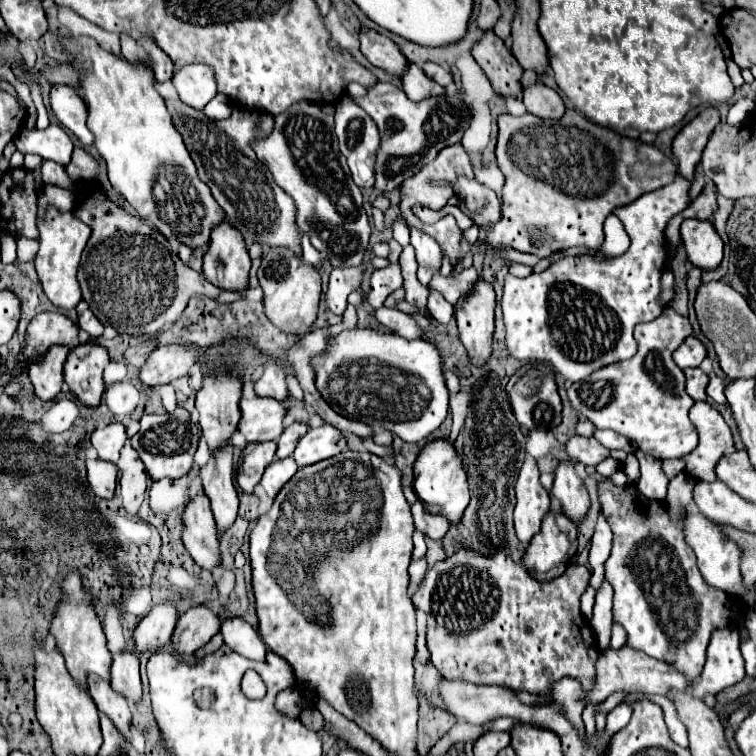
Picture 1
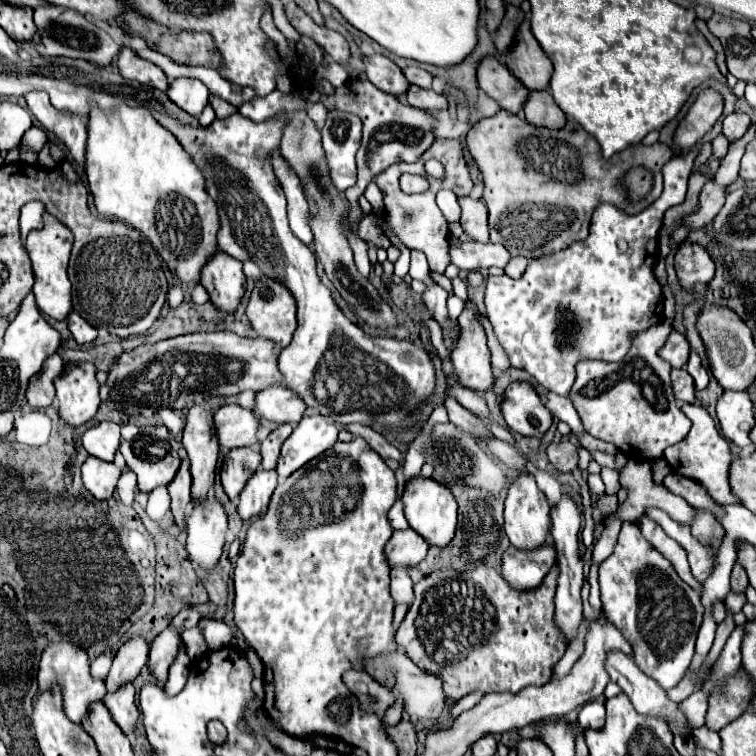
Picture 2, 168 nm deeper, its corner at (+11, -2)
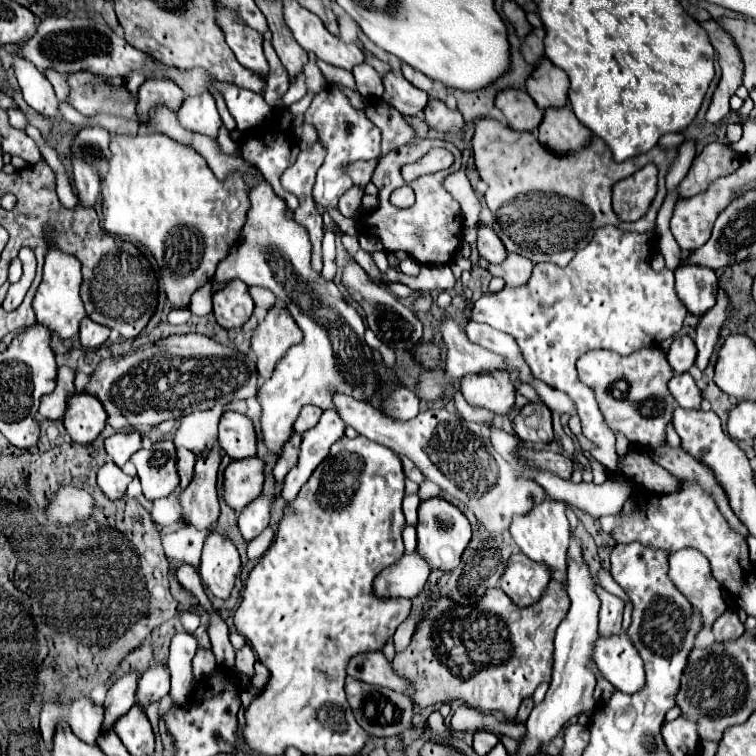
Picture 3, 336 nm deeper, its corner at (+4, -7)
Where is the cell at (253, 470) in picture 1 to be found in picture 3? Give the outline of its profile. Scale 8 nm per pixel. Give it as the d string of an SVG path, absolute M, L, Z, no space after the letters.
M247 457L231 461L223 473L223 487L225 487L225 503L241 511L245 505L249 505L255 497L261 495L263 489L263 459L259 457Z

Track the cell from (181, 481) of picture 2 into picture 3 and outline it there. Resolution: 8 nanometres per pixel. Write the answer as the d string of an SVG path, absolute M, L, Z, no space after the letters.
M185 447L177 449L177 473L181 477L181 489L185 489L191 479L193 479L193 467L195 467L195 455L191 451L187 451Z

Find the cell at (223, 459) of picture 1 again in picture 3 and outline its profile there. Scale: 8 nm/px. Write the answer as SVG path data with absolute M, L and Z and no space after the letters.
M209 531L203 545L199 575L215 597L219 599L229 597L239 567L241 567L241 559L233 541L227 535Z

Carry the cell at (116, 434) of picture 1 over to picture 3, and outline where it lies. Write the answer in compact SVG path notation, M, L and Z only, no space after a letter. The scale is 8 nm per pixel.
M137 431L115 433L105 439L105 451L117 467L123 467L129 461L129 457L139 449L141 449L141 435Z

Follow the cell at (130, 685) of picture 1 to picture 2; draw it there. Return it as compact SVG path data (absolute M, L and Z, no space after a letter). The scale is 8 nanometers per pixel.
M124 684L122 688L118 688L116 692L112 694L106 694L104 696L104 706L108 708L112 720L120 726L120 730L124 734L130 734L136 730L136 724L138 724L138 718L140 718L140 712L134 704L134 686L132 684Z

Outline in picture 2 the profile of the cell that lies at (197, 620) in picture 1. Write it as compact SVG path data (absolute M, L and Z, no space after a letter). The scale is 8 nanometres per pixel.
M166 628L160 632L152 644L150 644L150 654L148 654L148 670L158 682L166 682L168 678L168 668L174 662L180 646L180 634L174 628Z

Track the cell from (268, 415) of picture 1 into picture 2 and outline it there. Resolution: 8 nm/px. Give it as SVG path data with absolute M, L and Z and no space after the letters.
M226 404L214 412L214 426L220 446L240 448L256 444L260 424L250 410L240 408L238 404Z

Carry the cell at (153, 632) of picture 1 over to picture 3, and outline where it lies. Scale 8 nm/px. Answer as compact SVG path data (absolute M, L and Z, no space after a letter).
M129 671L123 677L119 677L111 689L107 691L105 699L105 721L103 721L103 731L111 727L123 713L127 713L135 705L135 691L137 691L137 681L139 673Z

